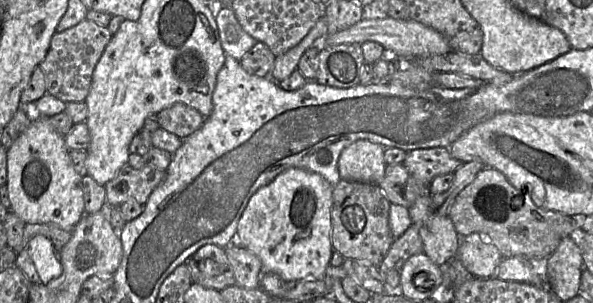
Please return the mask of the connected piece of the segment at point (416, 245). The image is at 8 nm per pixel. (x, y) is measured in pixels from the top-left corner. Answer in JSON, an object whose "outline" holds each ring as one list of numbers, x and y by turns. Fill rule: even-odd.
{"outline":[[412,224,402,235,395,238,382,265,378,267,381,276,391,268,400,271,411,256,423,253,423,243,419,235,420,227,421,225]]}

